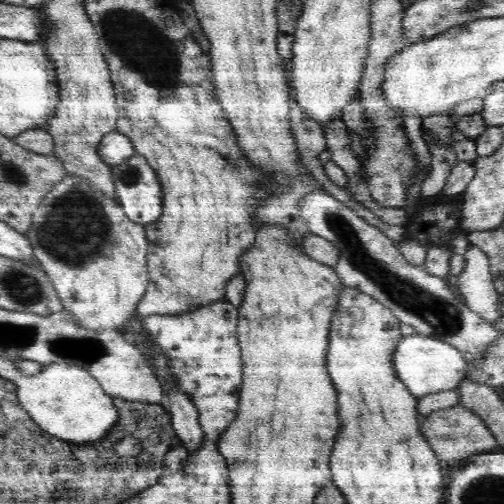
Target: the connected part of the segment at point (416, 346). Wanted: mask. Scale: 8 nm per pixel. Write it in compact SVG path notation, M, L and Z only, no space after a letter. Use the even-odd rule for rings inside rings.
M421 335L403 336L394 352L394 369L396 377L415 397L423 397L443 390L456 389L468 374L466 359L462 352L436 337Z

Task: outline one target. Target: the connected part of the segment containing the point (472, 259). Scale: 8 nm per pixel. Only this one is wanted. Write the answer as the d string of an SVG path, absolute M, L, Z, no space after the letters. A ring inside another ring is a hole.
M473 245L463 257L466 268L459 275L460 279L457 282L458 292L466 305L468 305L468 308L479 314L488 324L495 325L502 318L502 313L498 311L502 301L500 301L500 294L494 287L494 283L492 283L488 257L484 251L480 250L480 248L475 248Z

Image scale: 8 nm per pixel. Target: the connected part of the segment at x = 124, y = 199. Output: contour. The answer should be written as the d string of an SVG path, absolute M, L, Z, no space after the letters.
M136 153L111 168L115 184L117 203L125 210L125 216L135 224L148 225L157 222L162 216L162 185L156 171L148 164L144 156Z

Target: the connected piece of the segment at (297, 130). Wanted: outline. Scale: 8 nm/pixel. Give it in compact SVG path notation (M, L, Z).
M289 87L289 95L291 99L291 103L289 106L289 121L291 124L291 133L293 134L293 137L297 142L296 148L299 152L301 163L307 168L307 170L311 173L311 176L313 176L313 179L316 180L316 182L319 184L319 188L321 188L322 191L330 194L330 196L337 198L347 208L352 209L352 212L364 218L366 222L368 222L368 224L377 227L378 230L380 230L384 234L384 236L388 236L390 240L394 240L394 242L397 243L402 242L404 240L405 233L405 229L403 228L403 226L390 225L382 222L382 220L378 218L375 214L373 214L370 209L365 208L360 203L360 201L356 201L356 199L352 197L348 190L340 188L338 185L336 185L336 183L334 183L334 181L328 178L328 175L326 175L326 171L324 171L324 165L322 165L322 162L320 162L320 159L318 159L318 154L326 150L326 137L324 127L322 127L322 125L320 125L318 121L310 119L310 117L308 117L308 115L306 115L306 113L302 111L302 107L300 107L298 103L296 103L296 99L294 99L294 95L291 95L291 93L292 87Z

